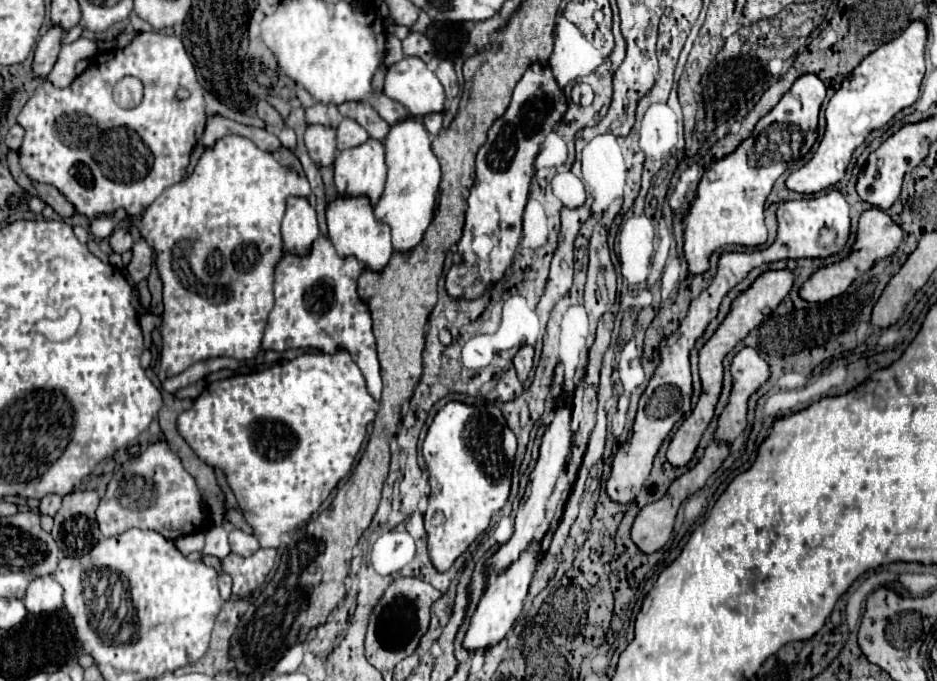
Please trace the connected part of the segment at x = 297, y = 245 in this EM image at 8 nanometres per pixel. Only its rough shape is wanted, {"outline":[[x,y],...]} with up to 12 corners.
{"outline":[[303,197],[287,199],[283,243],[307,255],[319,237],[315,209]]}

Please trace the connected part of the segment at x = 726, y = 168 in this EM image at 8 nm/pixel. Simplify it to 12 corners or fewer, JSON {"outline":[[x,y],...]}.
{"outline":[[799,77],[685,219],[693,275],[767,241],[765,199],[815,145],[827,87]]}

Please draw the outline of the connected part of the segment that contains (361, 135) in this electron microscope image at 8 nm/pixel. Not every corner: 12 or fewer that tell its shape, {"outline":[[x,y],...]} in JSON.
{"outline":[[353,119],[337,127],[339,151],[363,145],[369,133]]}

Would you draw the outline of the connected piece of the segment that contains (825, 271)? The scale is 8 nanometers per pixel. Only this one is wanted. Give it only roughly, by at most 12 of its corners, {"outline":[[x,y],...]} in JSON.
{"outline":[[885,211],[859,219],[853,253],[801,287],[805,301],[845,293],[875,261],[897,251],[903,229]]}

